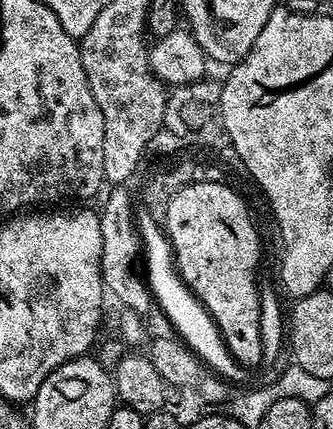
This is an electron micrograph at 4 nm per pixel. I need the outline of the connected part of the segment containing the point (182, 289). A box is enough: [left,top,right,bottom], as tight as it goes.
[136,208,247,382]

